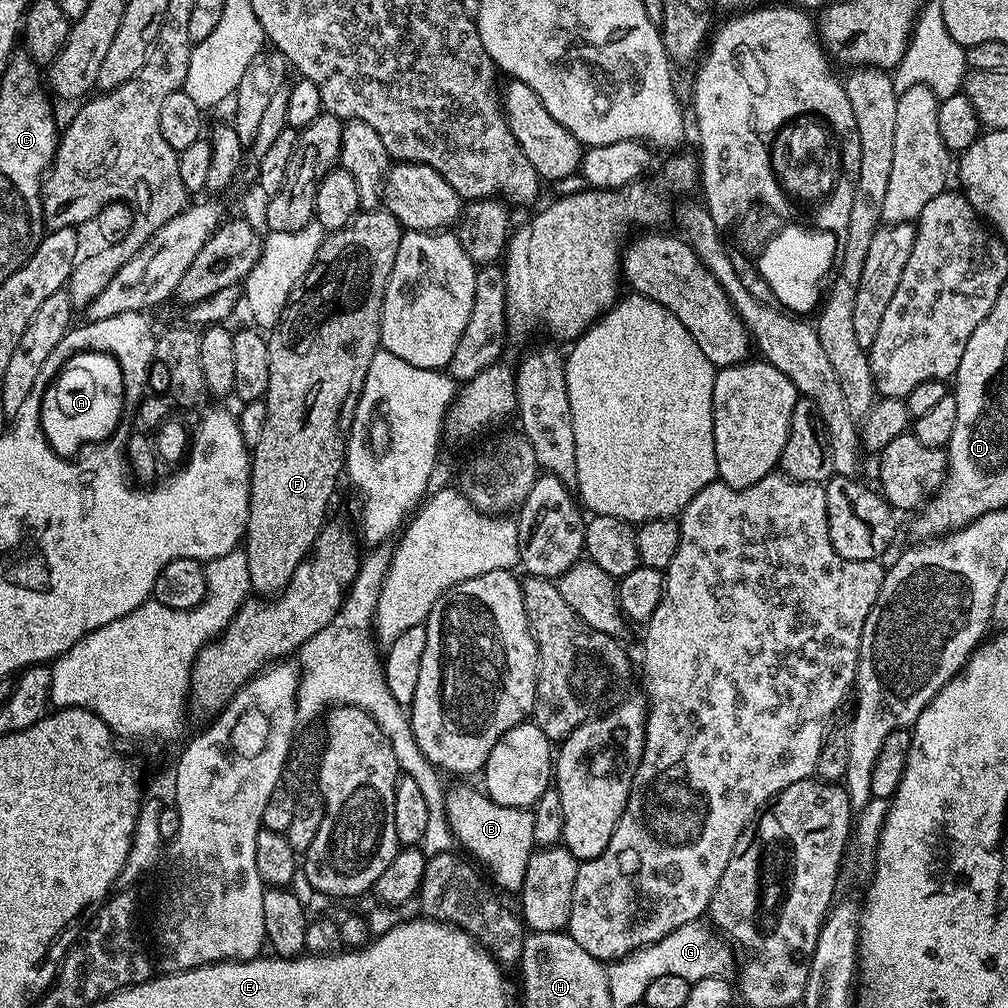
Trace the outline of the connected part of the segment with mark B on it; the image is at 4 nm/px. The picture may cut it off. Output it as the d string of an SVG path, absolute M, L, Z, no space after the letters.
M456 784L445 794L444 816L448 819L448 828L469 857L477 856L488 867L489 874L496 879L497 889L519 893L526 862L534 846L534 818L523 808L507 808L494 803L479 787L476 788Z

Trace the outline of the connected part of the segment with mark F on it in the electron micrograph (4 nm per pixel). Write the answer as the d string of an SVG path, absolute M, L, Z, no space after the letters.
M360 210L352 217L358 240L368 250L374 250L376 272L372 276L372 296L364 308L352 316L332 320L318 334L312 350L300 360L298 370L280 372L280 386L264 391L266 408L265 424L260 436L250 448L250 490L248 491L248 530L242 541L242 551L248 555L251 591L256 594L276 594L288 584L294 570L312 550L316 536L329 515L328 503L336 488L336 479L341 479L344 462L344 446L348 425L356 409L356 398L360 395L370 358L378 351L380 339L380 301L384 299L384 287L402 235L400 224L387 210Z

